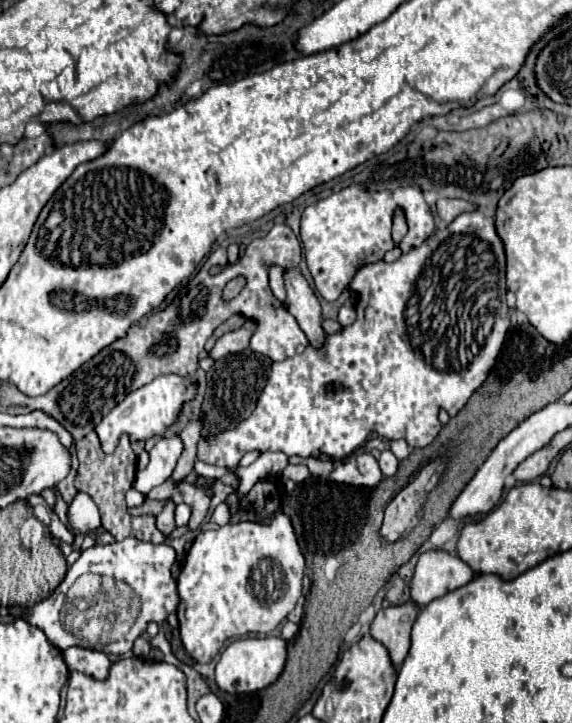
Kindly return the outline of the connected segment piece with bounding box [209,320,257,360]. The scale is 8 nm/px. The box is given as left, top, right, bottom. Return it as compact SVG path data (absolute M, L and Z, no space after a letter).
M247 320L239 330L233 330L233 332L223 334L223 336L217 340L215 348L209 352L209 356L217 360L217 358L223 358L223 356L227 356L227 354L243 352L243 350L249 346L251 336L255 334L255 328L257 328L255 320Z

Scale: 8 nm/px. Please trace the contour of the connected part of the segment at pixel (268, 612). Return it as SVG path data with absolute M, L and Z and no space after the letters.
M277 512L269 524L247 520L199 532L177 576L177 590L185 608L185 612L179 612L185 650L195 662L207 664L229 638L273 632L295 608L303 572L305 558L291 520L283 512Z

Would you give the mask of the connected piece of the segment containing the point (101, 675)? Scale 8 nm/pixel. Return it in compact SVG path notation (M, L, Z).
M79 646L67 648L63 650L63 658L67 668L73 672L83 672L95 680L105 680L109 676L109 668L111 668L111 660L107 658L105 652L97 652L97 650L85 650Z

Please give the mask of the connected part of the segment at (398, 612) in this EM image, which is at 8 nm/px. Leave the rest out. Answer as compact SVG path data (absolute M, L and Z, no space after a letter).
M413 602L403 606L389 606L377 612L375 620L371 622L371 636L379 640L387 650L389 658L399 668L409 652L411 646L411 628L417 618L419 608Z

